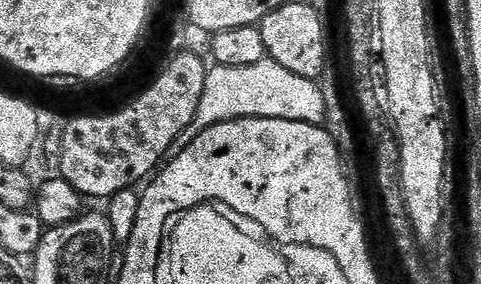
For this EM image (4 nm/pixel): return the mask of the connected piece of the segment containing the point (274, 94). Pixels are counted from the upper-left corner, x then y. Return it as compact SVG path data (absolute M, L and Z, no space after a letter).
M271 58L254 66L241 68L208 68L206 86L202 90L202 102L198 102L198 114L194 122L178 134L172 144L172 152L183 152L200 132L210 126L227 120L293 120L302 124L325 123L324 94L321 85L314 80L306 80L278 65Z

